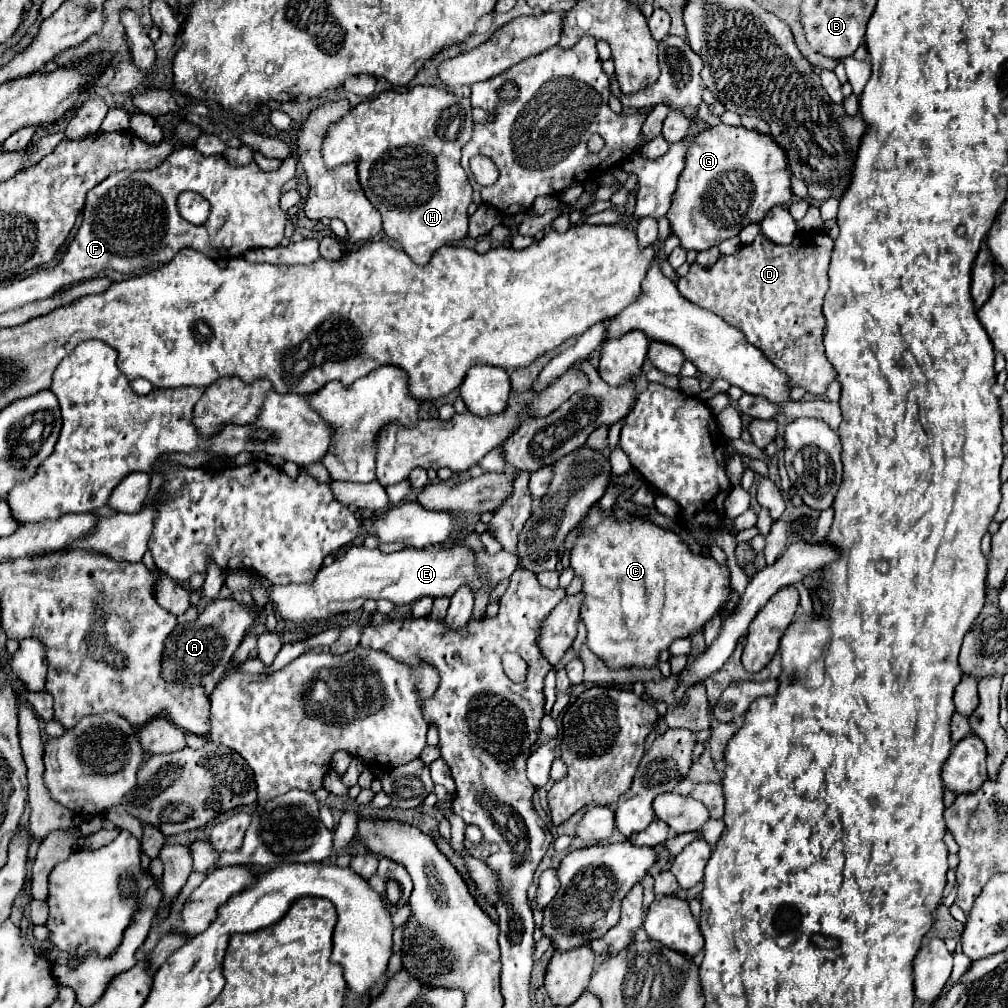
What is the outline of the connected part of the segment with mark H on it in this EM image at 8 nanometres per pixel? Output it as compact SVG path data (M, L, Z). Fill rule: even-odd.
M413 86L407 92L385 90L377 98L363 100L343 118L331 124L323 138L323 158L327 166L337 166L357 156L359 184L369 202L383 216L383 232L395 240L415 264L427 264L431 256L447 244L455 244L467 236L467 206L473 200L473 188L461 168L461 148L473 136L471 100L455 92L433 86Z

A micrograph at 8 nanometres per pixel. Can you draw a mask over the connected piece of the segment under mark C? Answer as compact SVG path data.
M599 502L591 506L583 530L573 544L571 568L575 576L583 580L581 622L587 628L587 646L613 670L657 666L659 654L667 650L673 640L703 630L705 622L723 608L731 592L729 568L725 564L719 566L711 556L693 554L675 532L663 530L649 520L637 516L617 520L615 512L601 512Z

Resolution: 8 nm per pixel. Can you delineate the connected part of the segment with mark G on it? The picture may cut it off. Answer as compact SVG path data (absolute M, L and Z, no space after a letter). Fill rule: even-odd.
M719 124L691 140L667 220L685 250L703 252L737 236L747 224L761 222L773 206L787 204L791 196L791 170L783 148L767 134Z

